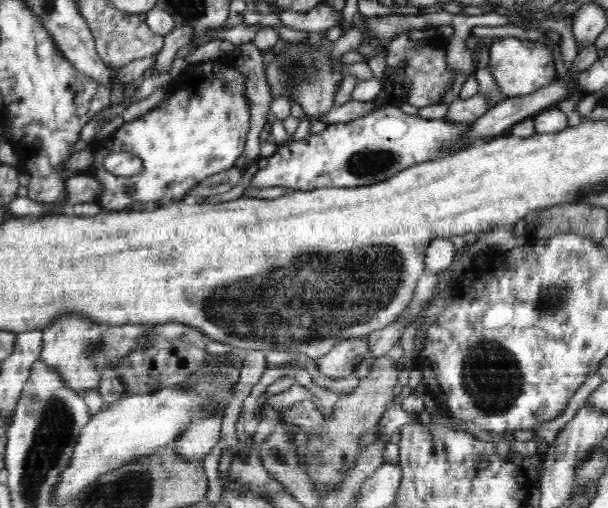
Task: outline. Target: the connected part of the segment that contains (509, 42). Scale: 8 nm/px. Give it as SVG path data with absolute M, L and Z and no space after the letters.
M516 38L498 40L489 49L489 64L497 86L506 97L532 94L545 88L550 82L560 80L556 67L554 67L552 48L539 41L527 39L522 41Z

